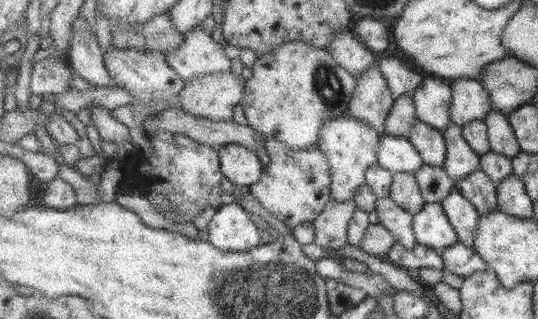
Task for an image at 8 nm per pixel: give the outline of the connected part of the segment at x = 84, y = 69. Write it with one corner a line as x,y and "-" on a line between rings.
83,16
74,22
72,43
67,56
72,69
88,86
110,87
116,85
104,62
105,53
92,35
90,23

